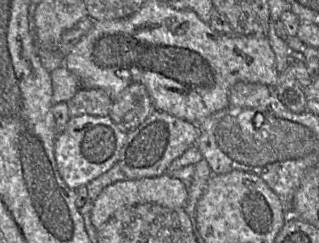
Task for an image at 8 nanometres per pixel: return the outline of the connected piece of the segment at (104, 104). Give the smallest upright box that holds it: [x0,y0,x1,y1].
[67,87,113,117]

